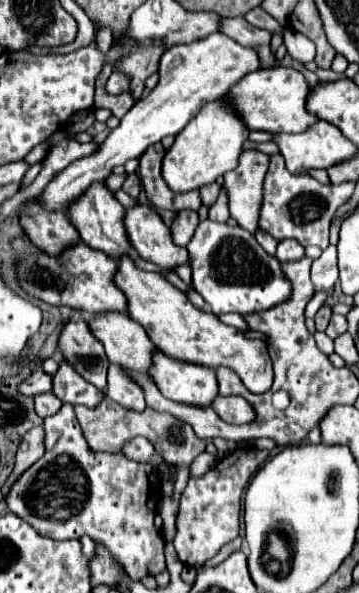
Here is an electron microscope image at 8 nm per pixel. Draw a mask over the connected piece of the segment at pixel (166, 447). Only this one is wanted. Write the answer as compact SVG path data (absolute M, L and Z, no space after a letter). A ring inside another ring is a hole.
M109 397L97 407L97 409L87 409L83 405L77 405L75 407L77 411L77 421L83 429L83 435L89 443L89 447L93 451L111 451L111 453L117 453L121 451L121 445L127 441L127 439L133 439L137 435L143 435L147 437L153 447L157 449L157 453L167 461L167 463L173 463L173 465L189 465L199 453L205 451L205 441L199 439L191 425L171 417L169 413L157 413L153 409L145 409L143 413L135 413L135 411L127 411L123 409L121 405L117 405L115 401L109 401Z

